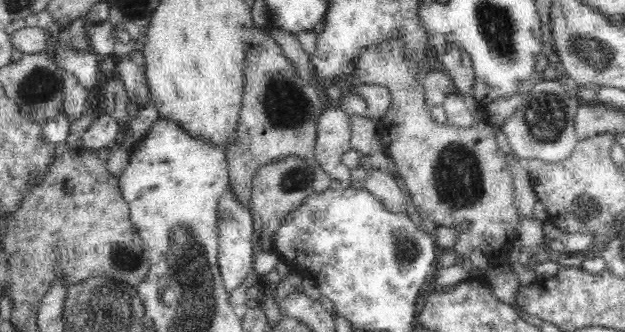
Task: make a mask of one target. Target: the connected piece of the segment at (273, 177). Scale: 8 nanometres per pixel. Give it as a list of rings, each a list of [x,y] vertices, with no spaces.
[[[289,155],[283,160],[263,165],[258,168],[252,181],[252,197],[250,210],[253,215],[253,228],[256,234],[255,241],[260,243],[263,252],[274,252],[274,240],[277,238],[277,229],[285,219],[297,210],[314,193],[314,173],[308,162],[296,155]]]

